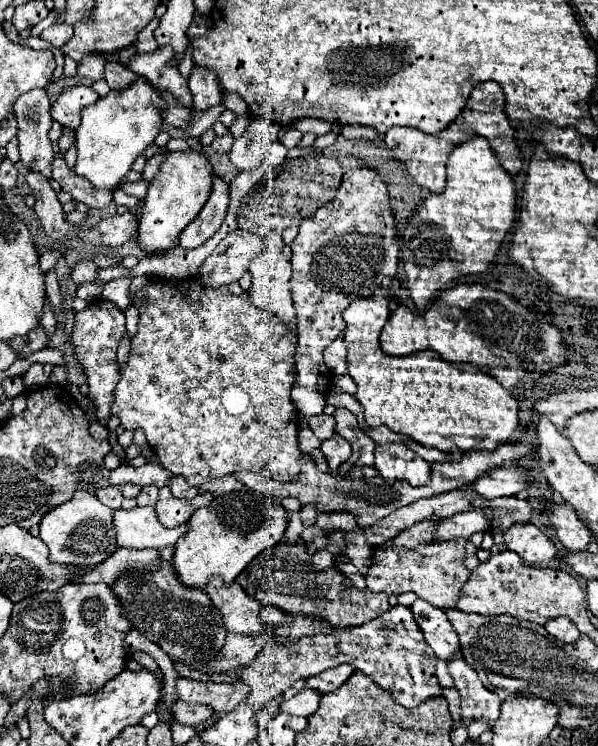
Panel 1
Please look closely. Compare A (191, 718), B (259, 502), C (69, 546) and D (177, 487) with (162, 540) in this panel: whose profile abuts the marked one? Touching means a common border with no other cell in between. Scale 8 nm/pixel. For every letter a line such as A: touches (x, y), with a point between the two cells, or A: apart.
A: apart
B: touches (182, 534)
C: touches (114, 529)
D: apart

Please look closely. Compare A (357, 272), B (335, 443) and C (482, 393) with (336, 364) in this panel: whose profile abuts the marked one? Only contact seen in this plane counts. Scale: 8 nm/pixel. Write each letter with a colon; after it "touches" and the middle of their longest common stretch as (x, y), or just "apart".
A: touches (332, 340)
B: apart
C: touches (346, 353)

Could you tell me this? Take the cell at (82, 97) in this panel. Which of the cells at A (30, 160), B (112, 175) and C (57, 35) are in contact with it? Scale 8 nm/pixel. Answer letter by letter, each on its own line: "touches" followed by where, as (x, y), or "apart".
A: touches (50, 112)
B: touches (83, 109)
C: apart

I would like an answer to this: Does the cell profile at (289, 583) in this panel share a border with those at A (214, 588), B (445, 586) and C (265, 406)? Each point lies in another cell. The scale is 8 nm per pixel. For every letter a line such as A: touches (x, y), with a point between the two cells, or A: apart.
A: touches (247, 593)
B: touches (377, 592)
C: apart

